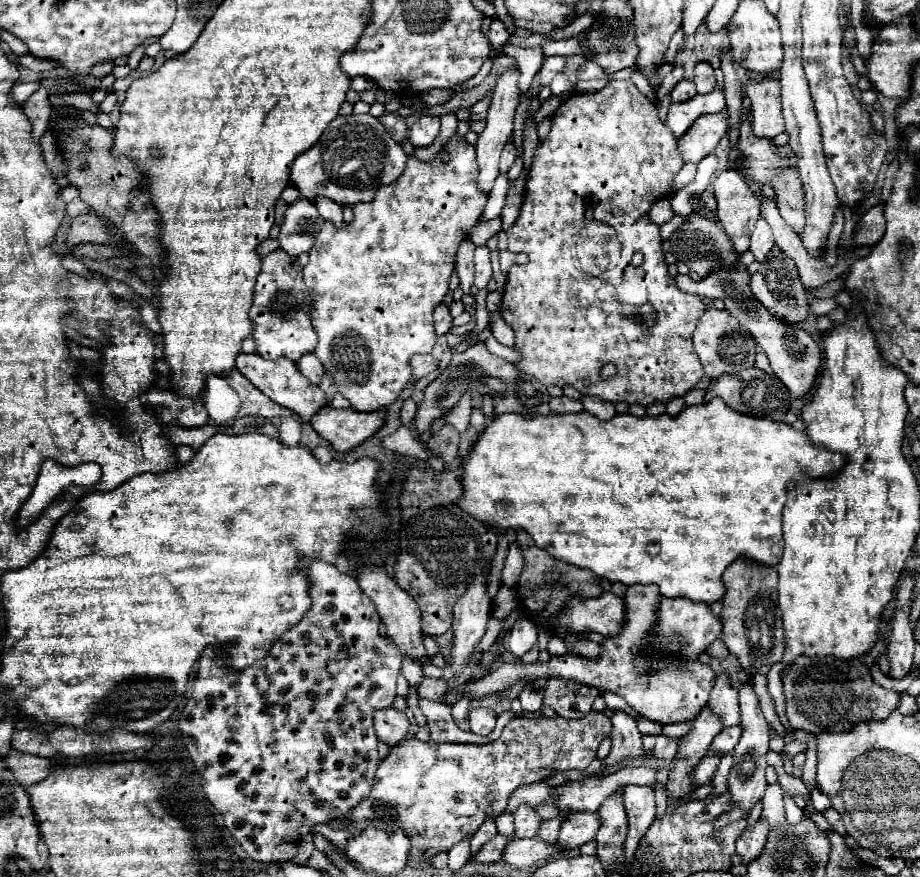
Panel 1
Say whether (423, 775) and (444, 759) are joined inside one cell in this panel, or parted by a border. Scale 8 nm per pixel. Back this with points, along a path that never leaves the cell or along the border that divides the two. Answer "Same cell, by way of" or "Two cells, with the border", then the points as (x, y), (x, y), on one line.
Same cell, by way of (436, 772)

